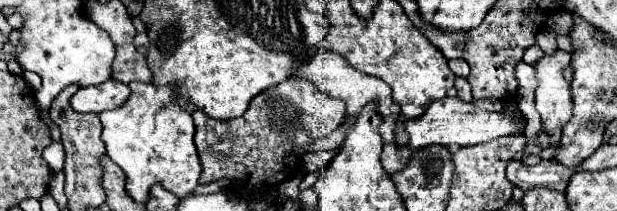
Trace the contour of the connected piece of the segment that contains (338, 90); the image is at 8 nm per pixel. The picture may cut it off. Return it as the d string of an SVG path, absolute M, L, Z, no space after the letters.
M319 49L317 55L315 55L309 63L301 65L301 67L295 71L295 77L307 79L307 81L315 83L315 85L319 87L319 91L323 91L327 97L331 97L331 99L343 99L345 105L347 105L343 125L337 127L331 135L327 135L327 137L323 137L323 139L315 141L315 143L311 145L311 151L337 149L337 147L343 143L347 129L355 123L355 119L357 119L359 111L363 109L363 105L367 105L367 103L371 103L371 101L377 103L377 113L379 113L383 119L393 121L393 123L397 123L397 119L399 119L401 109L399 109L399 105L393 103L393 99L391 99L391 87L387 87L387 83L383 83L379 77L371 77L371 75L367 75L367 73L355 71L355 69L347 63L347 59L343 59L343 55L339 55L339 53L333 53L333 51L329 51L329 49Z

